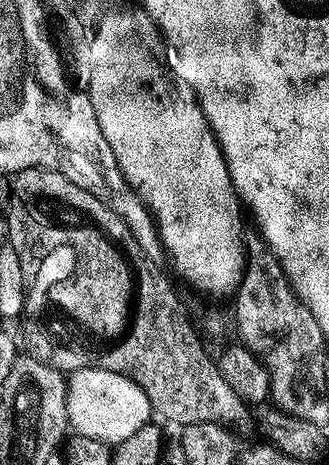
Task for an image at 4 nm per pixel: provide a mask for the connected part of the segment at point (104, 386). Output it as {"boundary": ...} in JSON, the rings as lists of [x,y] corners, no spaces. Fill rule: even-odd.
{"boundary":[[[76,369],[68,374],[67,415],[69,429],[78,437],[95,439],[115,447],[135,435],[139,427],[150,424],[154,416],[147,395],[125,373],[110,369]]]}

